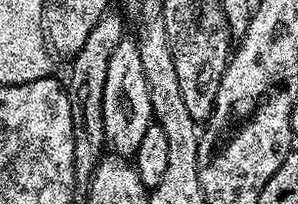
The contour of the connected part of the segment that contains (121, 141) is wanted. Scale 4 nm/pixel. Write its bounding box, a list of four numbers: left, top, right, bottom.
[103,36,153,157]

